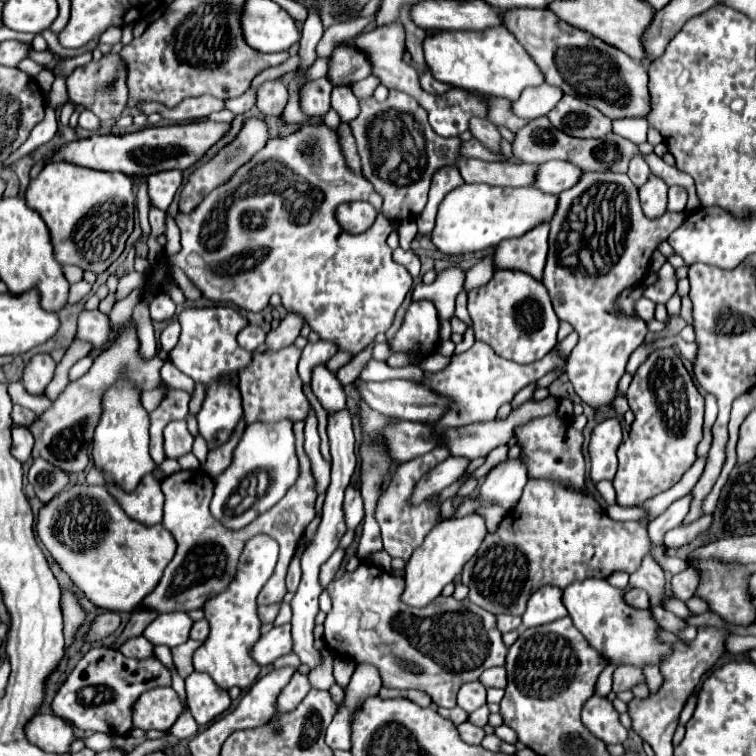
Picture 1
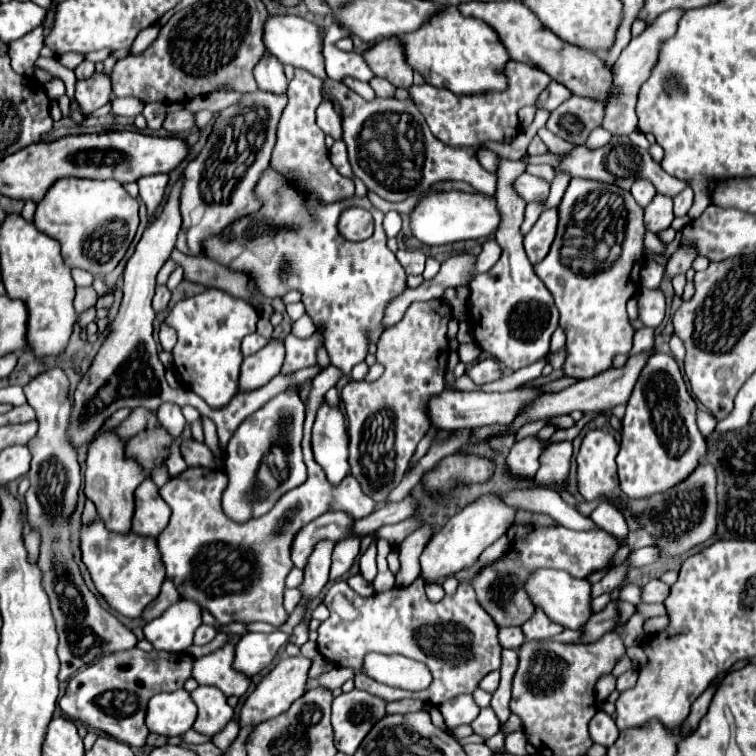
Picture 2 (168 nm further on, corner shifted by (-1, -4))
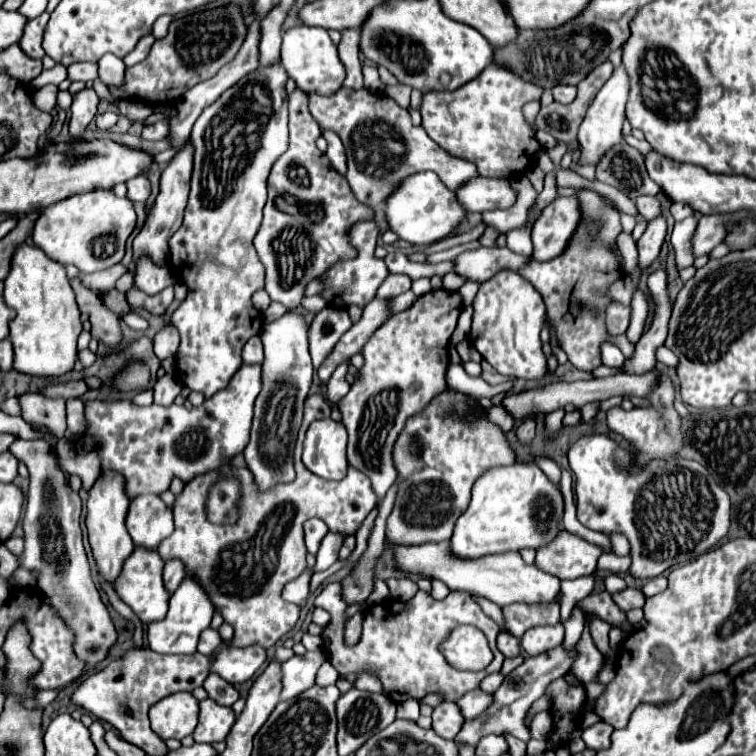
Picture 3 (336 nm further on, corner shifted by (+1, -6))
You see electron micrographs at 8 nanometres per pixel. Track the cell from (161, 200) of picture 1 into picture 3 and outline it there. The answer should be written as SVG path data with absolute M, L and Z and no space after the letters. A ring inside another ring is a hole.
M136 176L136 178L130 178L130 182L126 182L128 186L128 200L132 202L146 202L148 196L150 196L150 182L146 176Z

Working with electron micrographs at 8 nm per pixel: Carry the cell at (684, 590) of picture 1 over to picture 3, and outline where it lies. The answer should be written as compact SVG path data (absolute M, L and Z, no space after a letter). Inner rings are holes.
M624 588L624 590L616 592L616 594L612 594L612 598L614 598L614 602L618 604L618 608L622 612L644 606L644 596L642 596L642 592L638 588Z

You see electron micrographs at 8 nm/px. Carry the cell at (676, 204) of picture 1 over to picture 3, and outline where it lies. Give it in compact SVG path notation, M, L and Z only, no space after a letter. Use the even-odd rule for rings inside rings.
M672 202L670 212L672 212L674 220L684 220L684 218L688 218L688 216L694 214L694 210L690 206L686 206L684 202Z

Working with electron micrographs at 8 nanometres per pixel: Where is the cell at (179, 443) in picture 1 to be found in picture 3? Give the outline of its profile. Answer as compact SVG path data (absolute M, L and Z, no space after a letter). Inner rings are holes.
M164 374L154 384L154 402L162 404L162 406L170 406L174 402L174 398L180 394L180 390L182 390L180 380L174 374Z

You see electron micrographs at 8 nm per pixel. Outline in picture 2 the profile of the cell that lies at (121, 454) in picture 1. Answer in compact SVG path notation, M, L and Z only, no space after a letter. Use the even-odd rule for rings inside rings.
M116 428L104 430L92 444L88 446L88 460L86 460L86 472L84 472L84 494L96 504L98 516L106 522L108 530L114 532L128 532L130 520L134 514L134 490L148 478L144 476L144 468L136 464L136 460L128 460L124 456L126 440L122 440L116 434Z

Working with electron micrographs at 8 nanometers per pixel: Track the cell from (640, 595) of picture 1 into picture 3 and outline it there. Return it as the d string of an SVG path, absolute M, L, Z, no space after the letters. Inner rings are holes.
M562 646L546 652L546 654L540 654L540 656L530 656L528 660L524 660L524 664L520 664L516 670L512 670L502 686L496 690L494 694L494 706L490 706L480 718L476 720L468 720L464 722L460 734L454 738L456 746L478 746L480 738L484 738L486 734L510 734L510 736L516 736L524 742L530 740L530 730L524 726L524 718L526 718L526 712L530 710L532 702L536 702L544 692L546 692L546 686L550 682L554 682L554 678L560 678L562 674L566 674L572 666L576 658L576 652L566 652Z

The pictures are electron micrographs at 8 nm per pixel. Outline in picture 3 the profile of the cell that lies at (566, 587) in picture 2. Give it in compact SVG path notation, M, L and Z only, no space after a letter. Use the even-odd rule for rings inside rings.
M450 540L446 542L426 542L420 546L390 546L394 564L406 574L422 574L430 580L444 582L450 590L462 590L472 596L482 596L498 606L508 606L514 602L554 602L560 590L560 580L536 566L522 560L520 554L492 554L474 560L458 558L450 550Z

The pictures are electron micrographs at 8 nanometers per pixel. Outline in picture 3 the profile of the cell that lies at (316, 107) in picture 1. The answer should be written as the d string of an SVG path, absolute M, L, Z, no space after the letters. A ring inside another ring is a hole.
M324 132L322 136L328 140L326 156L328 156L332 168L338 170L338 174L346 176L346 154L344 154L344 146L342 146L340 138L336 134L332 134L332 132Z

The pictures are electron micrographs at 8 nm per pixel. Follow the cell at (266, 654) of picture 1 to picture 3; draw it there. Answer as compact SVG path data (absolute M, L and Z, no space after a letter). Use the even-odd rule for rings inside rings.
M222 646L210 664L210 672L218 674L230 684L246 682L254 676L254 672L264 664L266 650L262 646L248 648L230 648Z

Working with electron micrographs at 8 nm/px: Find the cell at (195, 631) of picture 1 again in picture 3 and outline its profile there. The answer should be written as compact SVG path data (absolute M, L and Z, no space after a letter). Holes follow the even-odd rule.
M206 628L200 636L200 644L198 644L198 652L204 654L204 656L212 656L212 652L222 644L224 640L220 638L218 630L212 630L212 628Z

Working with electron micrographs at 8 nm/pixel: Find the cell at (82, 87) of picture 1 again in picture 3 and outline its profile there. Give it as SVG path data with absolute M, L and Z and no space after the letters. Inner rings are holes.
M84 88L74 96L74 102L70 106L70 138L72 142L82 140L82 134L86 126L94 120L98 106L98 96L92 88Z

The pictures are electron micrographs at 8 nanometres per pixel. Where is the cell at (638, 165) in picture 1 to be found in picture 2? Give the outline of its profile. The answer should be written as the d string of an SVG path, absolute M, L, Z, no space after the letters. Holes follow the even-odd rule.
M636 180L636 184L632 184L632 196L636 198L636 202L644 208L644 206L648 206L650 204L650 200L652 200L652 196L656 194L656 188L652 186L652 182L648 182L648 180Z

